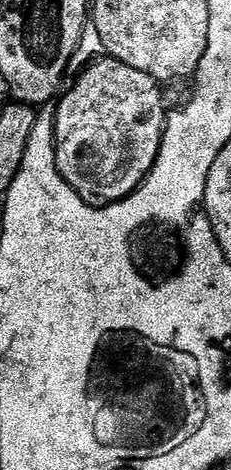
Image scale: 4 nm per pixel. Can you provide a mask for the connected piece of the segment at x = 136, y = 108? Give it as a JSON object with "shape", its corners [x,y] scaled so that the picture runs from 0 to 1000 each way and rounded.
{"shape":[[[481,121],[437,123],[442,130],[390,140],[316,181],[312,189],[264,204],[247,217],[251,232],[238,230],[229,251],[229,302],[242,357],[260,372],[303,396],[351,417],[398,428],[437,428],[450,432],[502,430],[571,413],[593,398],[619,389],[645,366],[658,364],[675,347],[680,330],[693,323],[693,311],[710,298],[710,266],[719,260],[719,234],[710,236],[710,202],[697,183],[645,157],[615,155],[610,149],[576,147],[537,132],[511,132]]]}

